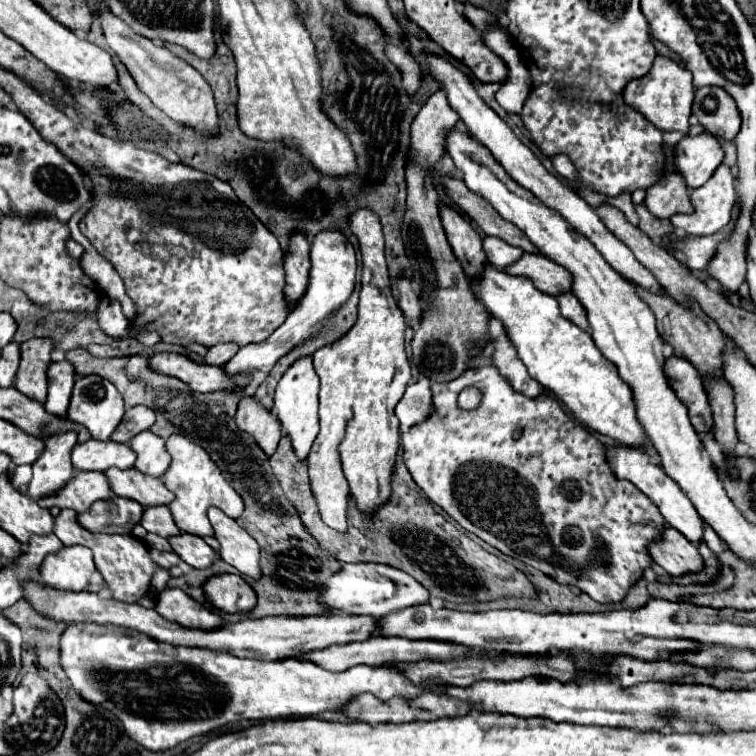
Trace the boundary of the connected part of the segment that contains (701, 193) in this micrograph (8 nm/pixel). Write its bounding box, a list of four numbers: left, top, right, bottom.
[670,166,736,234]

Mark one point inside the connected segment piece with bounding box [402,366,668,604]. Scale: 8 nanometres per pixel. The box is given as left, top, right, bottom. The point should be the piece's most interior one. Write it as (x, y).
(549, 498)

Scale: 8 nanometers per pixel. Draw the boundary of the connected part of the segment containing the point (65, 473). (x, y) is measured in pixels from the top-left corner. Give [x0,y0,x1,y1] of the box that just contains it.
[28,432,76,500]

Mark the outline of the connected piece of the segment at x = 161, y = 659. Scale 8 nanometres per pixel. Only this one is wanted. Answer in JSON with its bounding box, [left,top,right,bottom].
[60,624,466,752]

